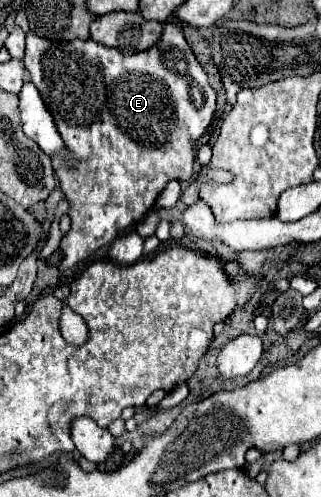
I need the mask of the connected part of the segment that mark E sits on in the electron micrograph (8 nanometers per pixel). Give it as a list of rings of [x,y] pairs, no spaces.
[[[177,19],[163,23],[159,43],[133,55],[123,55],[121,51],[105,47],[93,39],[53,43],[29,33],[23,65],[29,79],[37,85],[49,113],[53,115],[65,149],[75,163],[69,167],[63,163],[63,159],[53,157],[53,169],[67,201],[71,203],[71,229],[59,243],[61,251],[65,253],[61,269],[69,269],[95,253],[99,247],[111,243],[117,233],[125,231],[129,225],[139,223],[139,219],[155,207],[155,201],[167,181],[191,181],[195,163],[193,147],[213,119],[215,91],[211,89],[203,67],[185,41]]]

